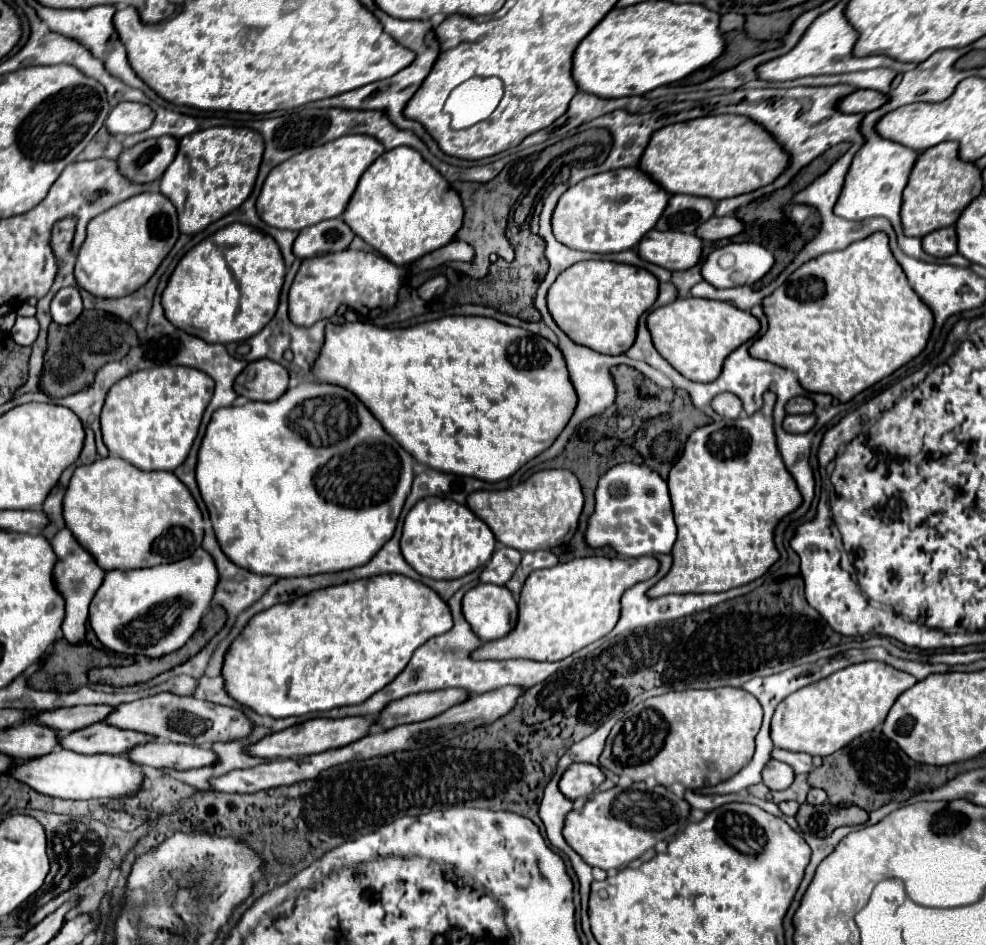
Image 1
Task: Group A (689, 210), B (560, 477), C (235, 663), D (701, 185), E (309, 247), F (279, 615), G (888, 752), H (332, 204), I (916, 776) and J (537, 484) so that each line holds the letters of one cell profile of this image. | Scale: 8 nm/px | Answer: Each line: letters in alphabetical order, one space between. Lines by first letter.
A
B J
C F
D
E
G I
H

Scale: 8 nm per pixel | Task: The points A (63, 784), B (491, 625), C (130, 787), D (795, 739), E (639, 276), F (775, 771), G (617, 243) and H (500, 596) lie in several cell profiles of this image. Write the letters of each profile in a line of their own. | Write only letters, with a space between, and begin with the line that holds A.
A C
B H
D
E
F
G

